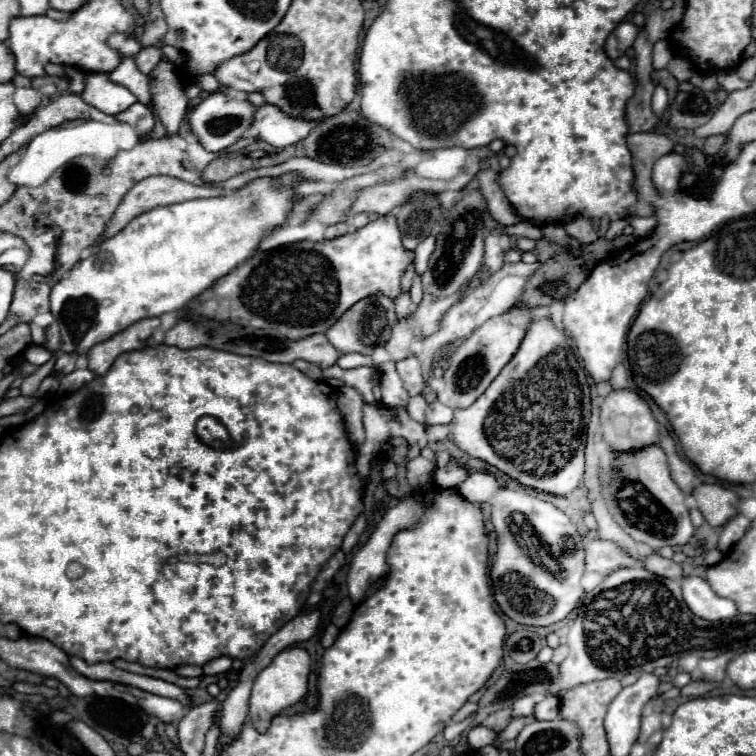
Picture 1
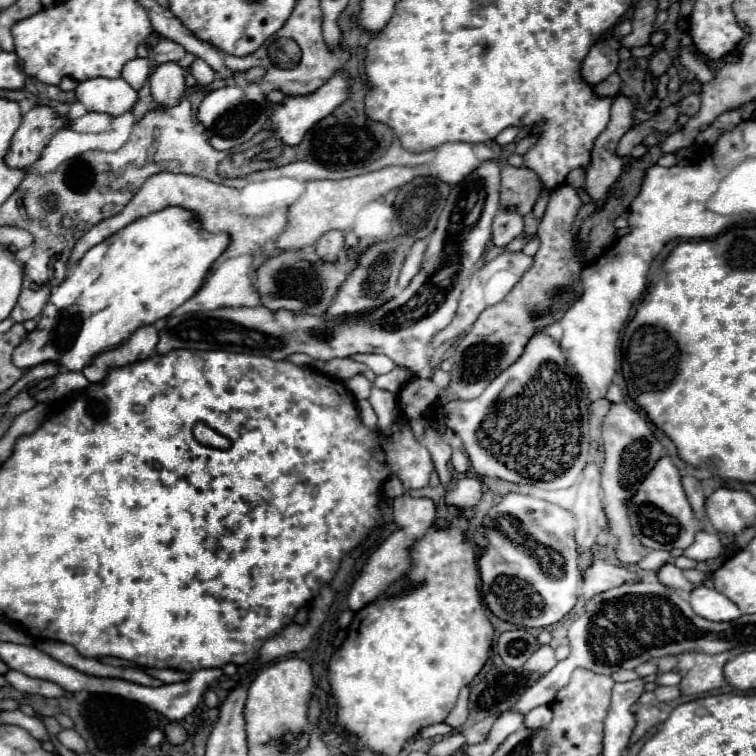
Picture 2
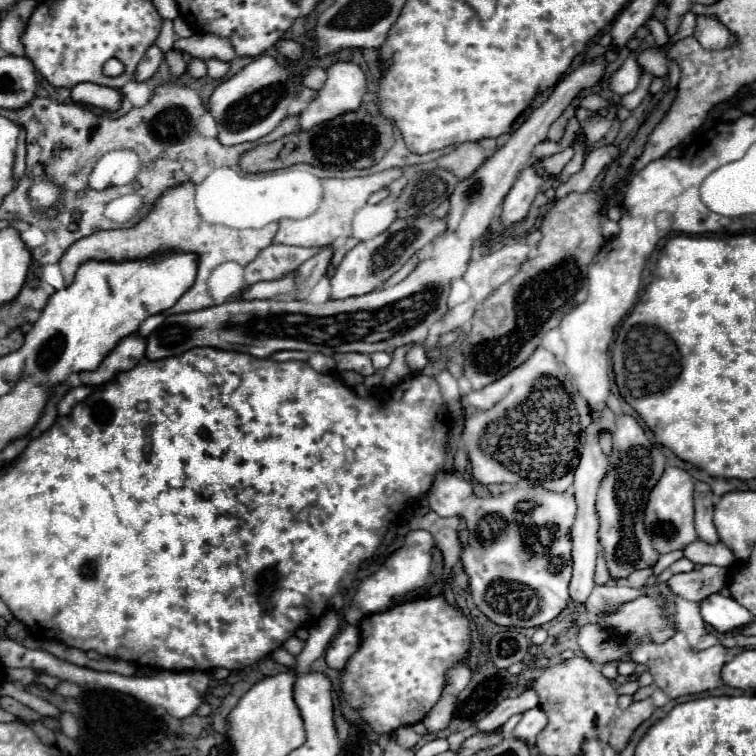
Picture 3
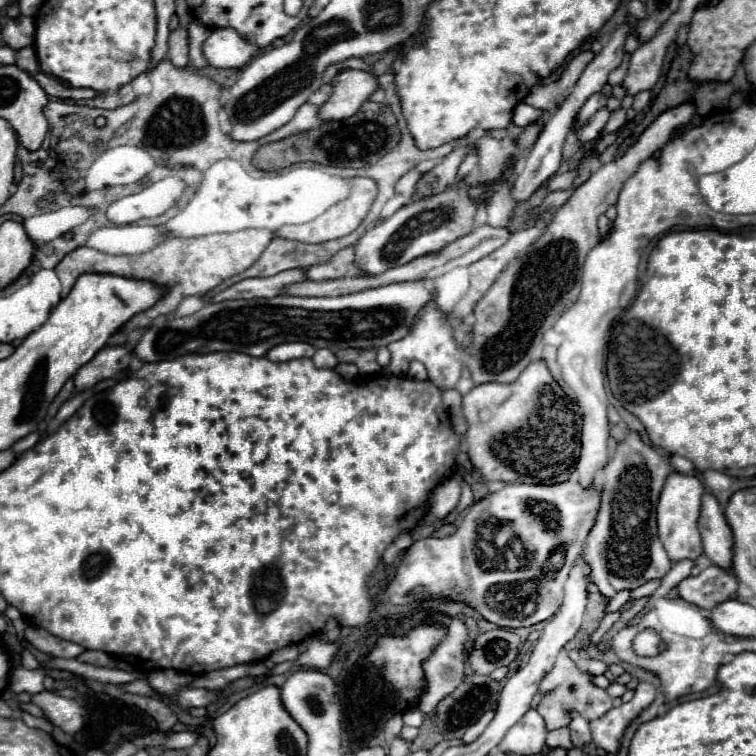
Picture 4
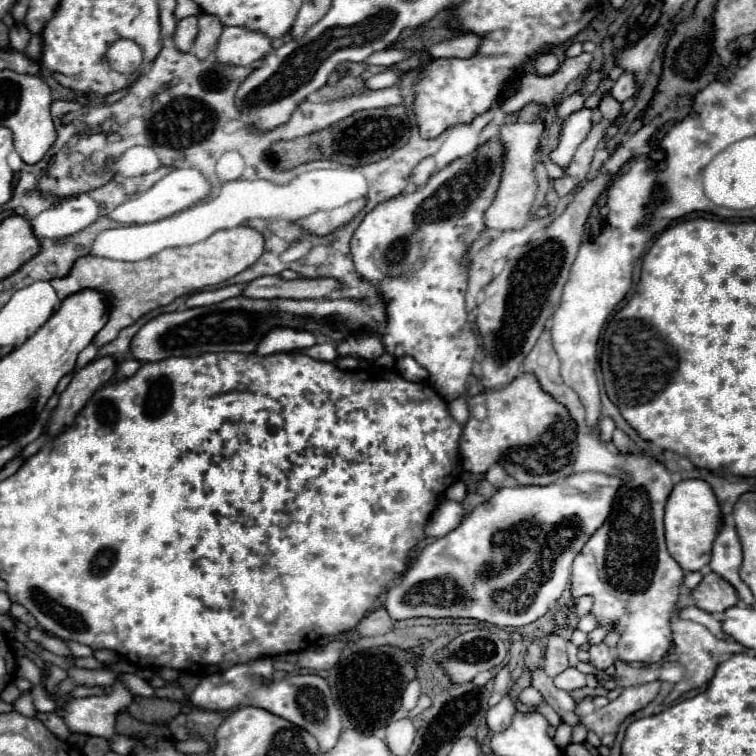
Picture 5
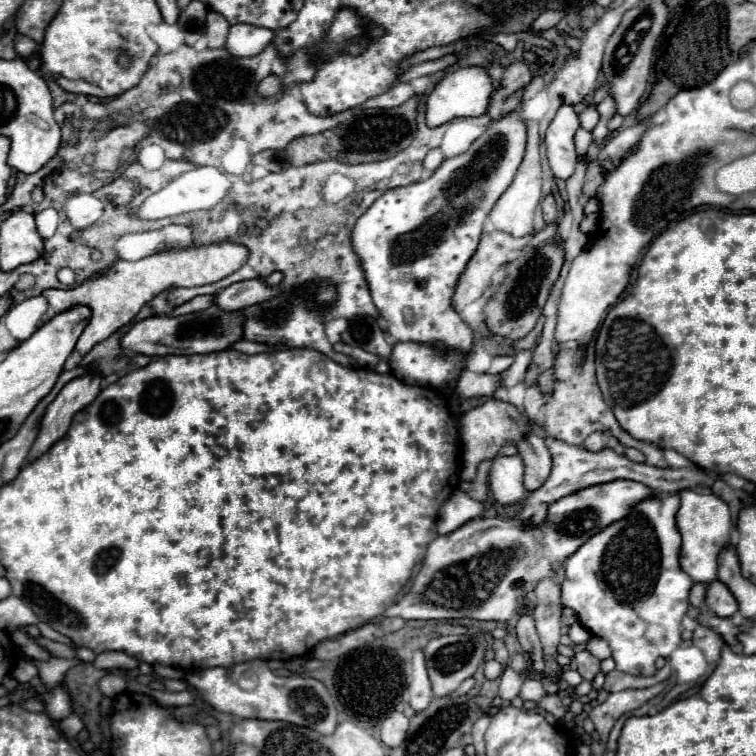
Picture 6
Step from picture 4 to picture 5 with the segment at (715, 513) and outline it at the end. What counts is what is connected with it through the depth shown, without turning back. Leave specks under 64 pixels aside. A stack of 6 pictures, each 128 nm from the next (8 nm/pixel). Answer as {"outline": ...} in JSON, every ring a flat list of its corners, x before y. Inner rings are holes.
{"outline":[[722,522,718,536,712,544,712,558,710,558,708,566,716,574,720,574,724,580,728,580,736,588,740,600,750,606,750,604,754,604,754,596,752,596,750,588,738,576,740,564,742,564,742,548,740,548,736,528]]}

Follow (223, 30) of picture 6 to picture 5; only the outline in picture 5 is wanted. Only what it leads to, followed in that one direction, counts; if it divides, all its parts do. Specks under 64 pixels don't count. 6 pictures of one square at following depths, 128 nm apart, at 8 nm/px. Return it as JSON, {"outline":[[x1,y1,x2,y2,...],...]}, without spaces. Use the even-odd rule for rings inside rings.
{"outline":[[200,14,198,16,198,36,194,40,194,56,198,60,206,60,216,46,216,40,222,32,222,24,220,20,216,20,216,16,208,16,208,14]]}

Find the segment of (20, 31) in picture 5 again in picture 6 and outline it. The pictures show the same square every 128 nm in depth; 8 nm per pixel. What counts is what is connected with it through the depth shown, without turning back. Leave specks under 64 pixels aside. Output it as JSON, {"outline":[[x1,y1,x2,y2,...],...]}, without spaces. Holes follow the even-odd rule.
{"outline":[[16,34,14,44,16,44,18,56,22,56,22,58,26,58,26,56,30,56,30,54,34,54,34,52,40,50,40,46,38,46,32,38,28,38,28,36,24,36,24,34]]}

